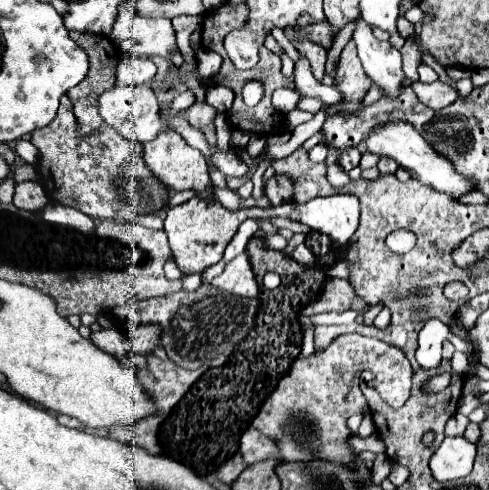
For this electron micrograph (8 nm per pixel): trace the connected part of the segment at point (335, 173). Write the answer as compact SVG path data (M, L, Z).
M328 162L328 180L330 180L332 186L344 186L344 184L350 184L348 174L344 174L334 162Z

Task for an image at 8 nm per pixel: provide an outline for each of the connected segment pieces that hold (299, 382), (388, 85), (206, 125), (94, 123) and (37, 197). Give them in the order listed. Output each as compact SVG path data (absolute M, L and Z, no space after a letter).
M344 334L344 340L334 340L324 352L316 352L308 358L298 356L296 362L290 366L288 376L284 376L284 380L280 380L276 390L262 404L262 410L258 412L256 420L252 420L252 424L256 424L256 428L262 434L266 434L270 440L274 440L274 444L278 446L278 450L282 452L282 456L288 462L312 460L312 458L332 458L332 460L348 462L352 450L346 444L346 438L350 436L350 430L346 428L346 418L352 414L358 414L366 406L366 400L358 386L358 380L360 380L360 374L366 370L366 358L370 362L370 358L378 356L378 360L380 360L384 354L388 356L388 354L404 354L404 352L380 342L376 338L366 338L360 334Z
M362 18L352 20L352 24L352 40L356 42L358 56L366 74L372 78L374 84L378 84L386 92L386 96L396 96L402 88L400 82L404 78L400 52L394 46L390 46L390 42L380 42Z
M194 102L190 108L180 112L180 118L184 118L190 126L202 130L206 136L206 142L212 144L212 140L216 140L216 132L214 132L216 114L218 112L208 102Z
M72 30L70 32L70 38L76 40L88 54L90 58L90 70L88 70L88 76L78 84L74 86L68 96L72 100L72 106L74 106L74 116L76 116L76 122L78 122L78 132L80 136L90 136L92 132L96 132L98 128L104 126L104 120L100 118L98 114L98 96L104 92L104 90L110 90L116 82L116 64L118 64L118 50L116 46L112 44L110 38L106 36L98 36L98 34L90 34L90 32L76 32Z
M20 182L16 184L16 194L12 204L20 210L38 212L48 204L48 196L40 182Z

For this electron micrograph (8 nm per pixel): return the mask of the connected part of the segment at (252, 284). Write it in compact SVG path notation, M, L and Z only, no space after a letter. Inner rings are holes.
M240 254L228 262L224 272L212 280L212 286L242 298L258 298L258 284L254 280L254 272L250 270L246 254Z

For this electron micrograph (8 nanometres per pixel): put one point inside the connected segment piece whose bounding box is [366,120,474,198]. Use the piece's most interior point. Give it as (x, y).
(398, 140)

